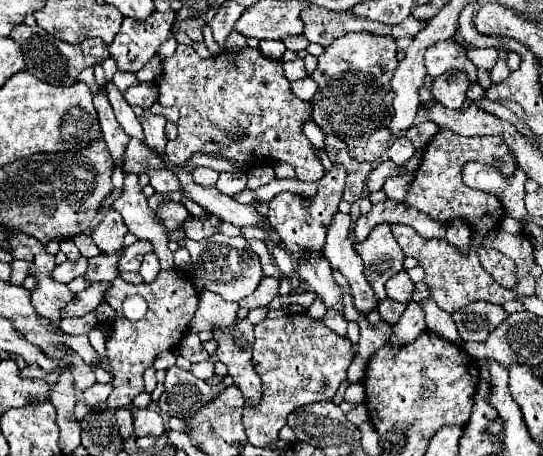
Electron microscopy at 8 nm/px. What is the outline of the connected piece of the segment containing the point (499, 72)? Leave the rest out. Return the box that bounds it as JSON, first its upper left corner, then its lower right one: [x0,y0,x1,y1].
[490,49,510,83]

